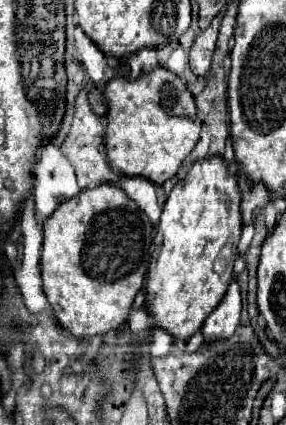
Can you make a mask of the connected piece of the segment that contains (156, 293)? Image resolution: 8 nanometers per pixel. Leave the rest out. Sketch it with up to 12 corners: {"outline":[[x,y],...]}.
{"outline":[[194,162],[164,208],[144,296],[188,342],[238,258],[240,186]]}

